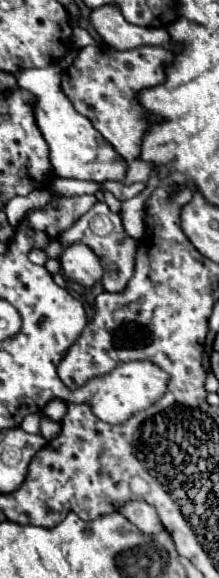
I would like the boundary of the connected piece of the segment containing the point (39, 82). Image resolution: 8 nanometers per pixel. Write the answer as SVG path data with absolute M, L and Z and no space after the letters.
M57 67L45 69L25 69L17 75L21 89L35 95L35 117L45 141L49 145L49 161L55 175L51 177L71 177L83 181L123 181L127 175L127 161L113 149L113 145L91 125L91 121L79 115L69 99L61 91L61 73Z

